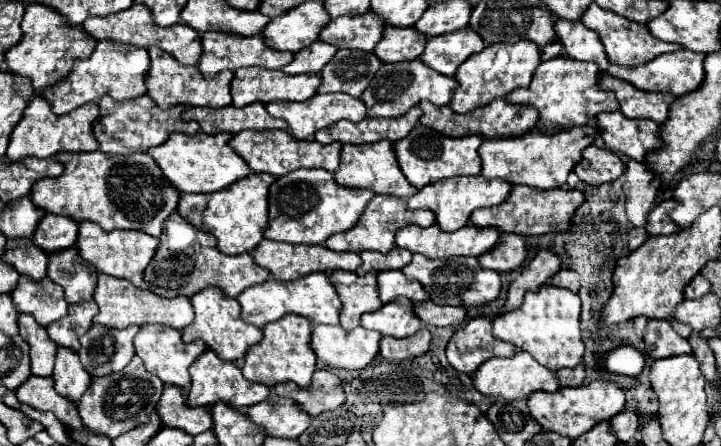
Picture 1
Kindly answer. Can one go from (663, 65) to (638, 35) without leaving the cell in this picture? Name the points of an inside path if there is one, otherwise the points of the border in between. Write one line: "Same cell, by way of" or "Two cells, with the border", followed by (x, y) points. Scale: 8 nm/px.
Two cells, with the border (611, 63), (619, 64), (621, 67), (641, 67), (642, 64), (647, 64), (650, 60), (658, 58), (658, 56), (677, 52), (681, 49)

